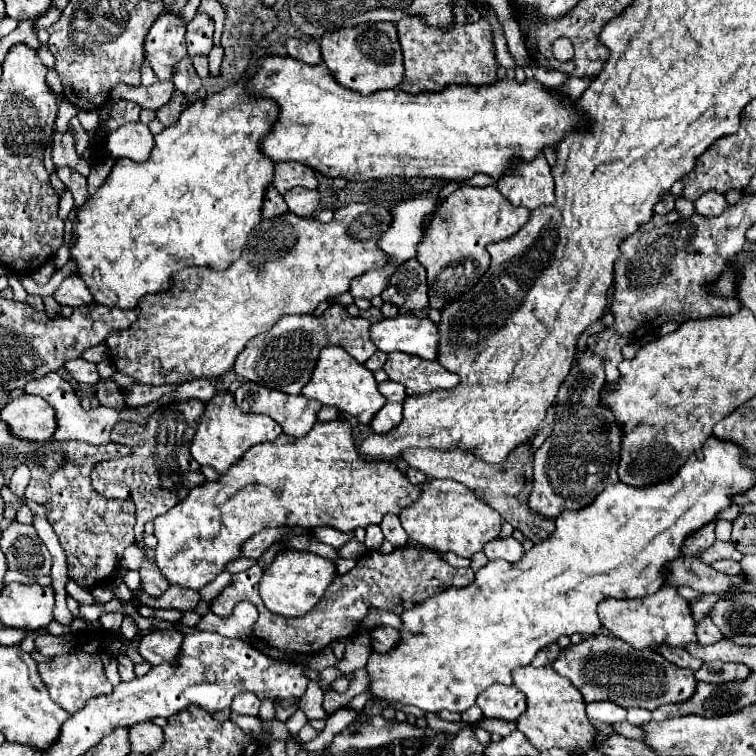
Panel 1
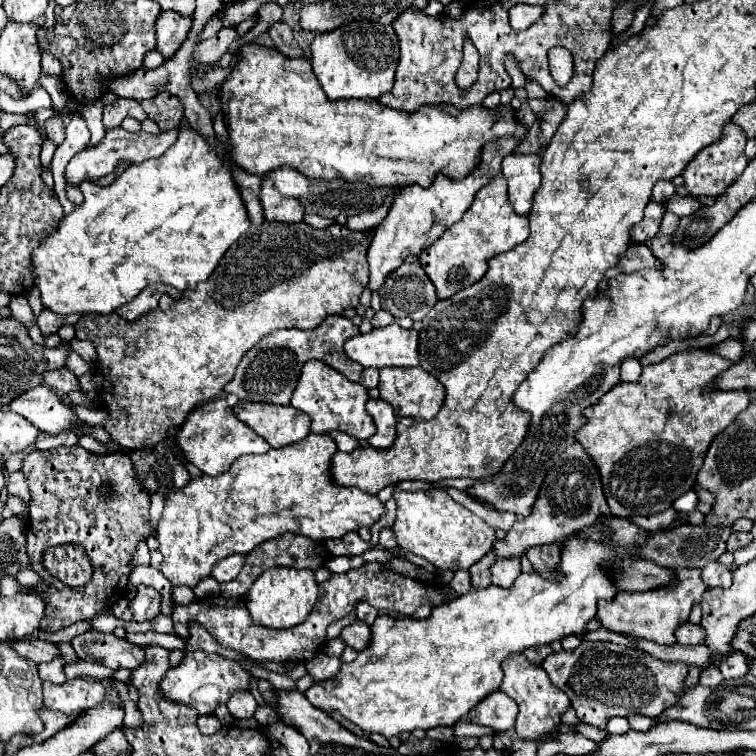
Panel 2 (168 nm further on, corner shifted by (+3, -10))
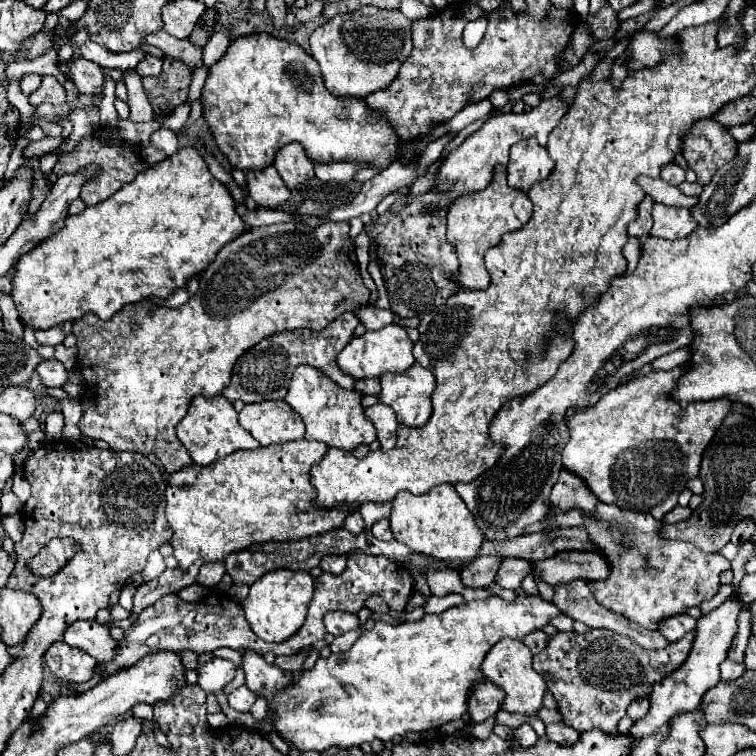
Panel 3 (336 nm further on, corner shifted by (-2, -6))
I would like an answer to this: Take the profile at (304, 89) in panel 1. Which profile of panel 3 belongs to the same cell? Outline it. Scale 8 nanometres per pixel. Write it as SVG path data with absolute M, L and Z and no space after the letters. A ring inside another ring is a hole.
M249 34L231 40L221 60L209 68L209 76L201 92L201 106L203 118L219 150L237 170L257 170L273 164L277 150L289 142L303 144L307 156L317 164L369 162L373 168L385 170L395 160L407 160L397 158L397 152L403 142L383 116L369 110L365 100L331 96L331 92L327 92L323 84L319 64L313 60L313 56L309 56L301 46L289 40L279 40L271 34Z

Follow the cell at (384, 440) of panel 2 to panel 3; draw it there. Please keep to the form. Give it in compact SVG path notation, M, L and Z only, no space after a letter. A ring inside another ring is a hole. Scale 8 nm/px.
M375 404L365 410L365 416L373 422L377 430L377 440L381 444L381 450L391 450L395 448L395 432L397 432L397 418L391 408L385 404Z

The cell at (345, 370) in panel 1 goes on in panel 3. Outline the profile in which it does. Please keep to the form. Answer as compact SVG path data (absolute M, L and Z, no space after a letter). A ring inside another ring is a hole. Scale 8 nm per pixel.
M311 366L295 368L285 402L305 422L305 440L319 440L331 448L339 448L345 452L353 452L357 446L371 444L375 440L375 428L363 414L359 392L335 386L323 372Z

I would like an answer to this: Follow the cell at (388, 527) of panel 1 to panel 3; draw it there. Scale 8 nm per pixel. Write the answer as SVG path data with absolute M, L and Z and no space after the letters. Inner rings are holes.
M377 520L371 528L371 534L377 538L377 540L383 540L383 542L389 542L393 540L393 532L391 532L391 526L389 526L389 520Z

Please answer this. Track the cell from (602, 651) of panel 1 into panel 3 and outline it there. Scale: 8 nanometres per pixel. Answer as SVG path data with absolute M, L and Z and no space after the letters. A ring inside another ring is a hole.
M605 628L585 634L557 632L547 638L547 648L533 656L533 668L547 676L549 692L555 696L565 724L577 732L599 728L607 734L617 734L617 722L625 716L627 706L639 696L649 696L653 682L659 682L685 662L693 638L695 632L689 632L663 650L645 650L631 638ZM643 670L651 670L649 676Z

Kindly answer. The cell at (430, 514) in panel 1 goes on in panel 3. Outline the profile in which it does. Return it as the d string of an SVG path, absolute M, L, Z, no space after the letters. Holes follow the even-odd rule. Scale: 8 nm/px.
M451 484L435 486L431 492L421 496L415 496L411 492L399 492L399 496L395 496L393 500L389 522L397 542L439 560L461 560L465 562L465 566L475 562L475 558L479 556L479 548L485 540L471 512Z

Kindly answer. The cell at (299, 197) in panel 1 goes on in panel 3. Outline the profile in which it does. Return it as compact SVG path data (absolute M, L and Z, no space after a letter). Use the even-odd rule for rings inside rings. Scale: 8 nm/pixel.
M273 166L261 170L247 170L247 190L249 196L265 208L277 206L291 196Z

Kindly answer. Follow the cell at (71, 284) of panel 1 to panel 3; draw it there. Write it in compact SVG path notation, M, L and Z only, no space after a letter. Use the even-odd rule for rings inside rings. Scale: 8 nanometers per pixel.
M71 322L55 326L55 328L47 328L47 330L37 330L35 338L39 344L43 346L57 346L63 342L63 338L71 332Z

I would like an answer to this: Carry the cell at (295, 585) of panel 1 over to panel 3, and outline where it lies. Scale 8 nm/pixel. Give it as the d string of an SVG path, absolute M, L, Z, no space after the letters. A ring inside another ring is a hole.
M283 568L267 572L255 584L251 584L249 596L243 602L243 610L251 630L261 640L279 644L293 636L303 626L311 598L313 598L313 576L309 572L291 572Z

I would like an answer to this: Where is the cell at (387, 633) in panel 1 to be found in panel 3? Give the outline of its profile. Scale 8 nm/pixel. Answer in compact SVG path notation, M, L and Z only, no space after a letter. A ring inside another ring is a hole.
M329 612L325 616L325 628L329 634L339 636L343 632L349 632L351 628L359 626L357 614L345 614L345 612Z

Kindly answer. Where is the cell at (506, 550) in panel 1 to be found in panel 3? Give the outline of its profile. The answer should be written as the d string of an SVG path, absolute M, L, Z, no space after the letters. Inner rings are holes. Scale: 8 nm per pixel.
M507 558L501 562L497 570L497 586L517 590L523 582L523 578L531 572L531 564L523 558Z

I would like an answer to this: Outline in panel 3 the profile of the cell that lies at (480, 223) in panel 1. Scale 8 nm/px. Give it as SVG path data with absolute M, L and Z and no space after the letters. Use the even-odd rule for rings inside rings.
M501 168L491 184L483 192L475 192L475 196L459 196L455 204L451 204L447 212L447 240L457 248L457 256L461 262L457 282L469 290L485 290L491 282L491 274L485 268L485 252L499 244L499 238L505 232L515 232L527 224L531 218L531 200L527 194L513 190L507 184L505 168Z

